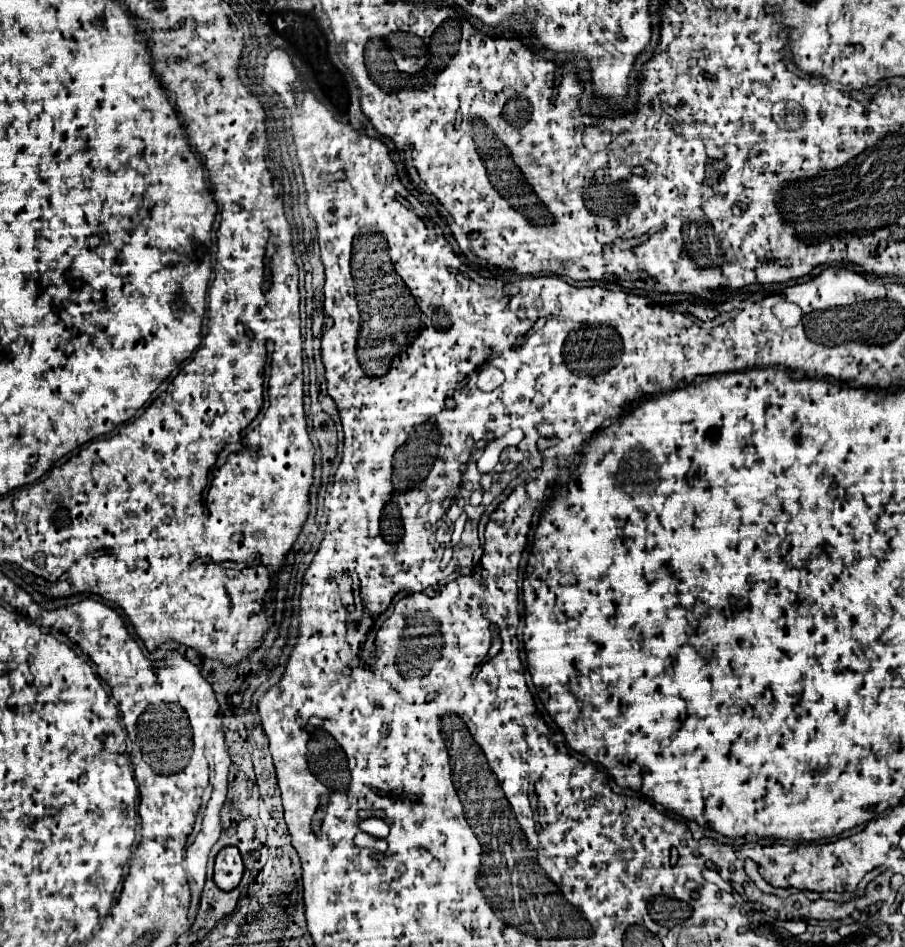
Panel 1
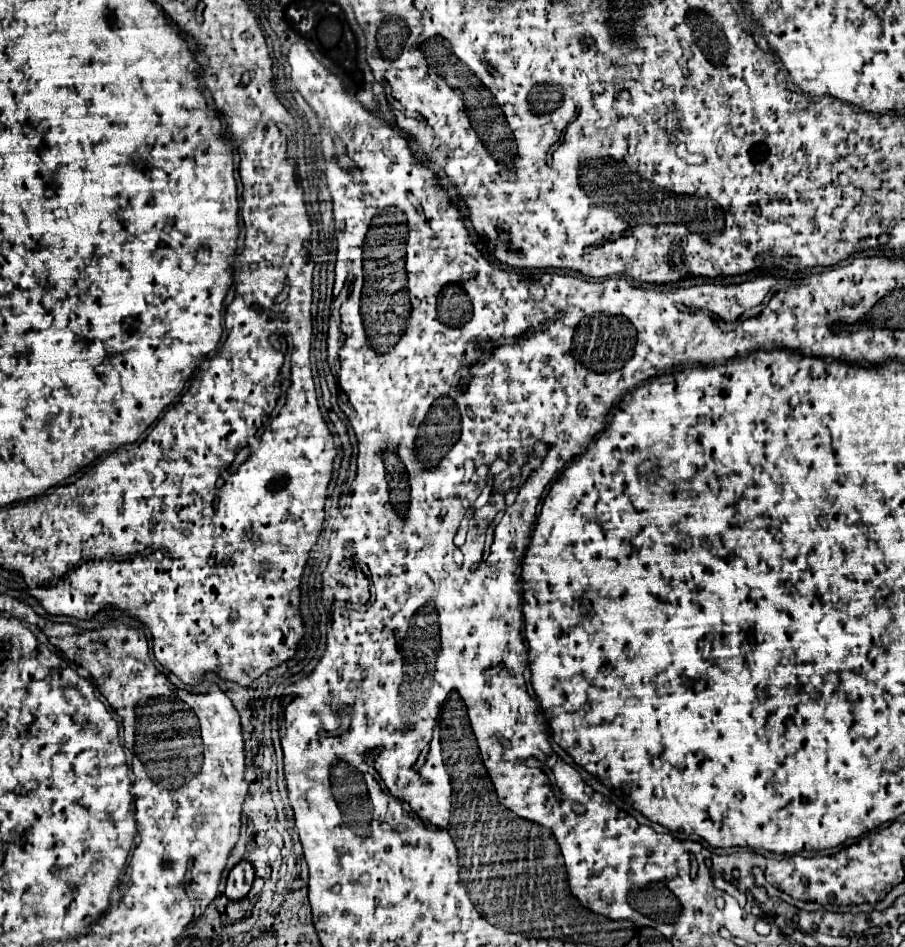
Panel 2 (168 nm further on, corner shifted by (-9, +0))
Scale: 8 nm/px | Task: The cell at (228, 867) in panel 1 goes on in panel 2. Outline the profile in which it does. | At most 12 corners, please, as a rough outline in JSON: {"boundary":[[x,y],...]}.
{"boundary":[[250,861],[232,867],[226,879],[226,897],[246,897],[254,881]]}

